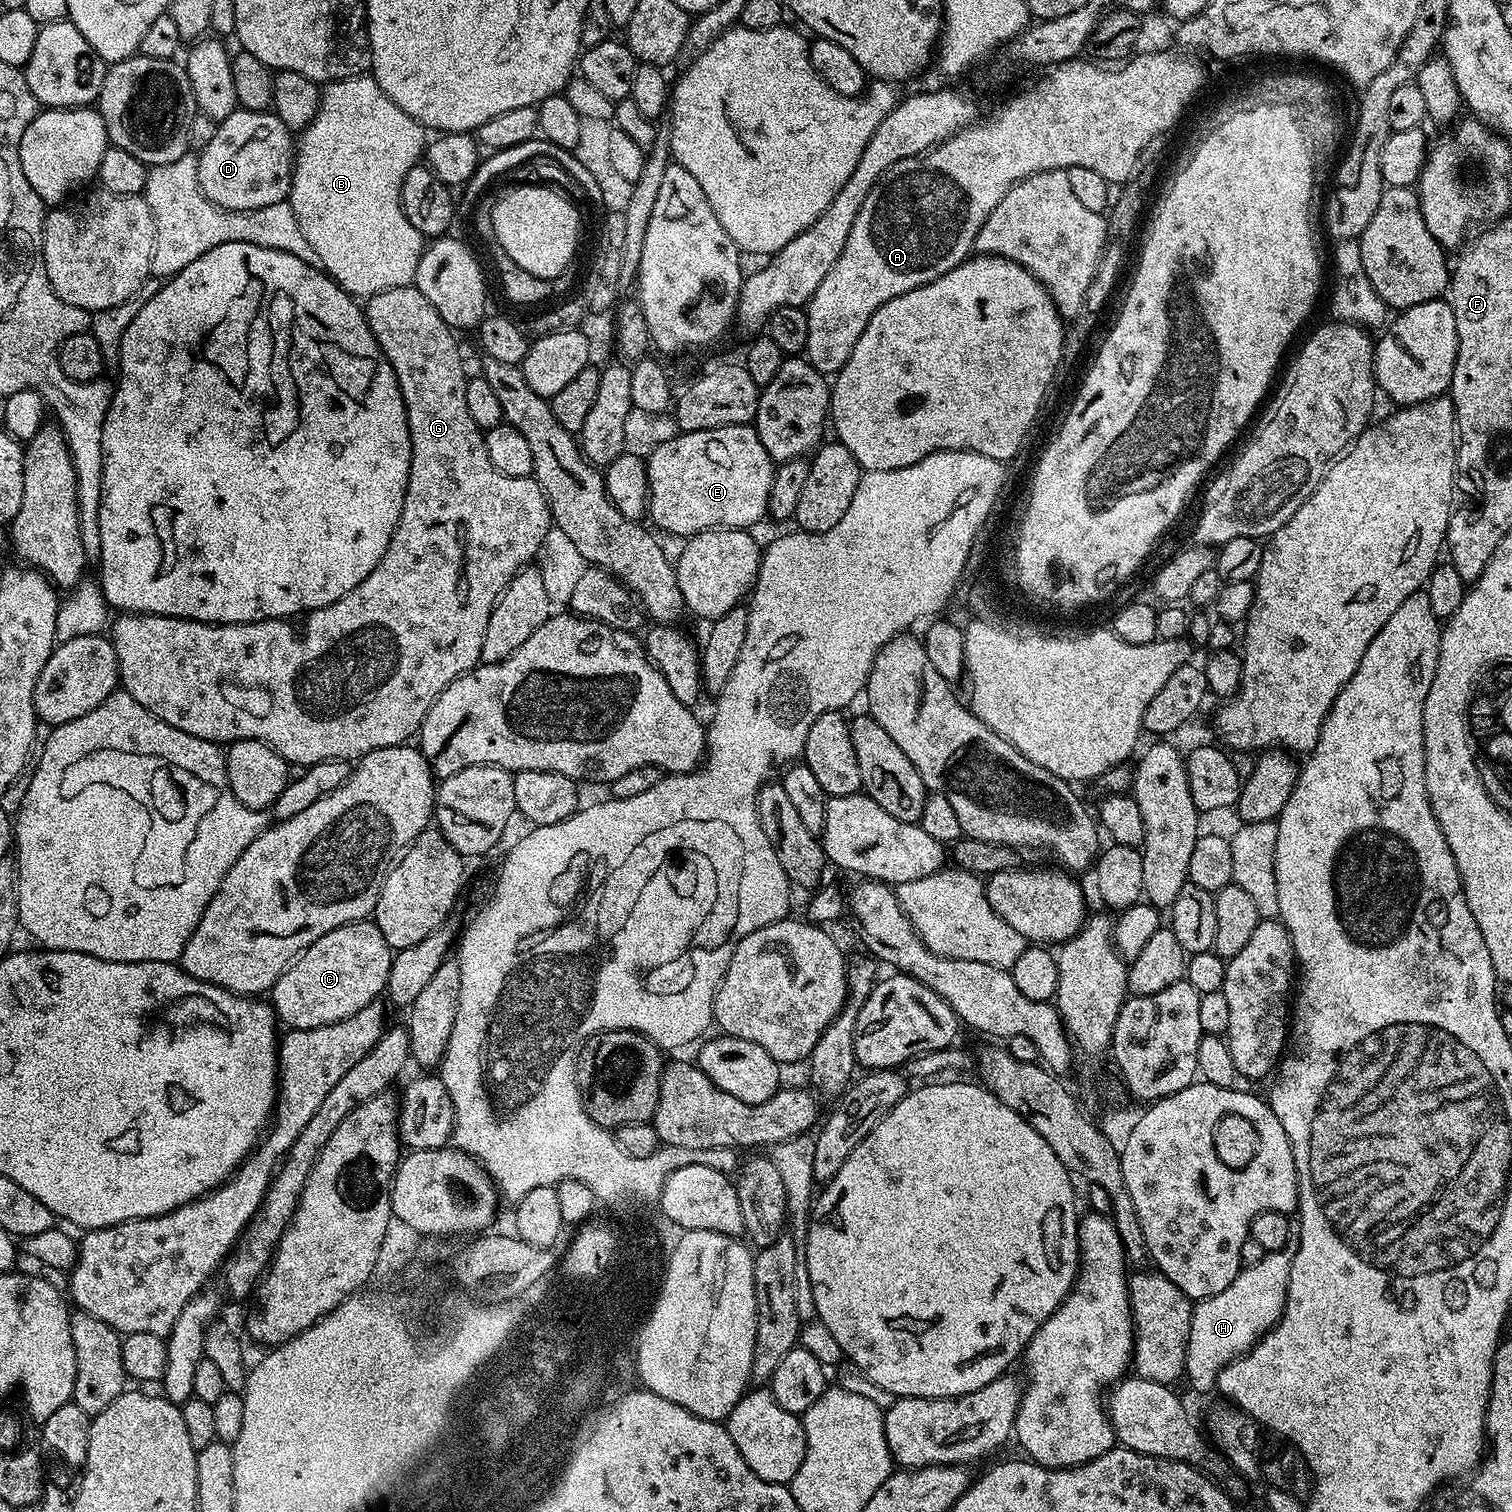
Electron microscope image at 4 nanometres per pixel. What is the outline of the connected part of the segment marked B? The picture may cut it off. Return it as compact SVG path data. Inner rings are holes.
M371 74L362 76L348 76L345 80L333 80L323 85L320 94L320 103L316 105L316 110L312 114L312 120L299 133L294 144L294 167L292 169L292 185L288 191L287 204L294 210L294 218L298 218L298 227L302 229L302 234L306 237L306 242L310 242L310 247L314 249L314 254L318 254L318 265L323 271L335 280L336 285L345 288L353 298L367 298L385 292L391 288L407 288L416 279L418 262L426 247L426 238L410 222L404 213L404 207L400 201L400 191L402 182L406 174L414 165L421 163L426 152L426 129L424 125L418 123L402 106L390 102L390 98L378 86L378 82Z

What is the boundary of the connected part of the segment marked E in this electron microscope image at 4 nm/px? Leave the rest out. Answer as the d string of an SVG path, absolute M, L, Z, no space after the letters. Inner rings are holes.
M752 424L680 432L646 456L647 515L672 536L697 536L711 528L751 529L768 516L774 462Z

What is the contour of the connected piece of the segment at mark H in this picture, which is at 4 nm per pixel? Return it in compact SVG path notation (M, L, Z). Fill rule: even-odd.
M1291 1251L1266 1252L1262 1262L1254 1262L1249 1268L1241 1267L1234 1282L1230 1282L1222 1294L1214 1294L1193 1307L1184 1376L1194 1391L1211 1393L1216 1375L1231 1360L1253 1348L1279 1322L1288 1301L1291 1265Z

